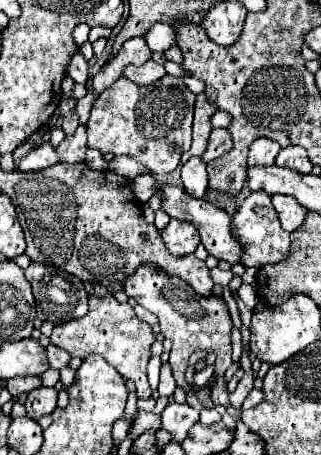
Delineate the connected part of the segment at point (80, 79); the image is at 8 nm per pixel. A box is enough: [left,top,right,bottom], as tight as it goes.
[67,53,87,83]

